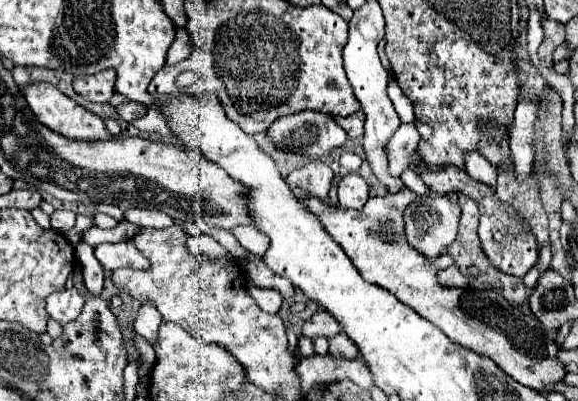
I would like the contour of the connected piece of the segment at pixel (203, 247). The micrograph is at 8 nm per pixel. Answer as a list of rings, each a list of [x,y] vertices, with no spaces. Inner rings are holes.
[[[200,234],[200,236],[192,236],[188,240],[188,248],[192,254],[208,254],[208,256],[228,256],[228,252],[208,234]]]

